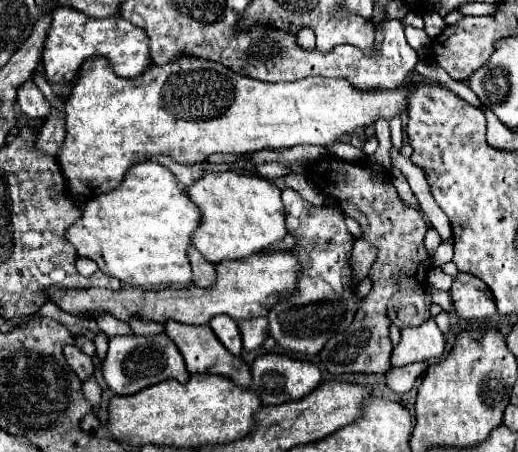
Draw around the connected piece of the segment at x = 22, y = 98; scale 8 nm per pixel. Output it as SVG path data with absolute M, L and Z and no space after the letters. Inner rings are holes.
M27 81L17 89L17 103L21 105L21 111L31 119L43 119L51 111L51 103L41 95L33 81Z

